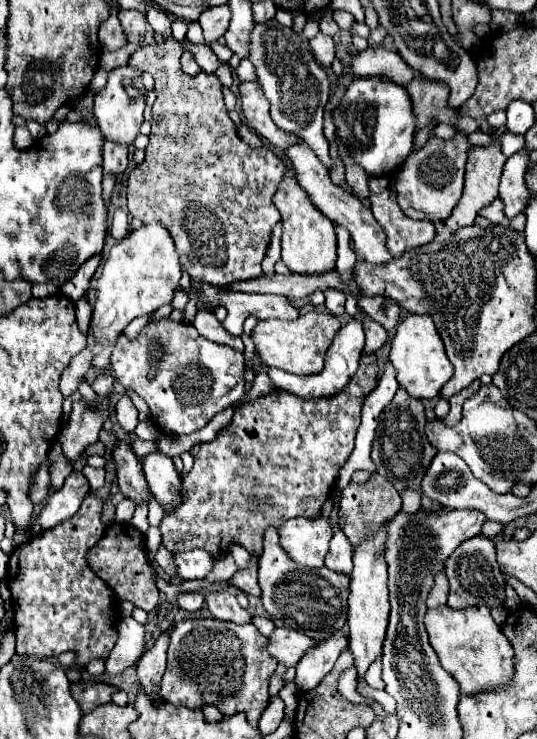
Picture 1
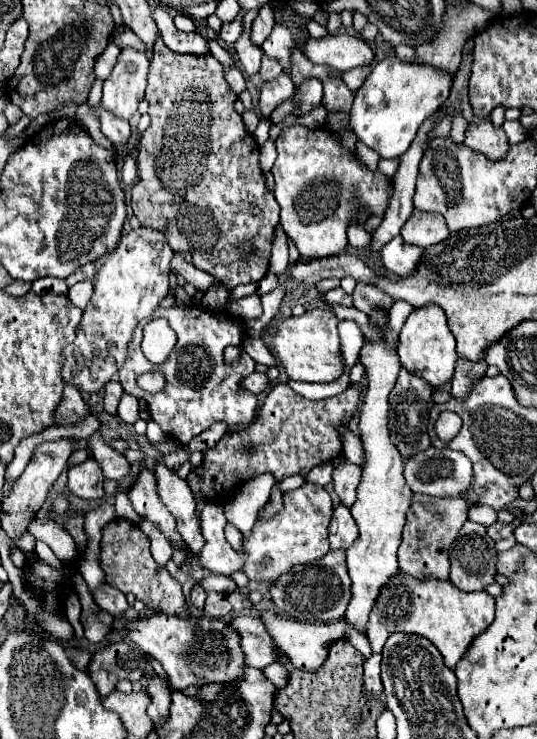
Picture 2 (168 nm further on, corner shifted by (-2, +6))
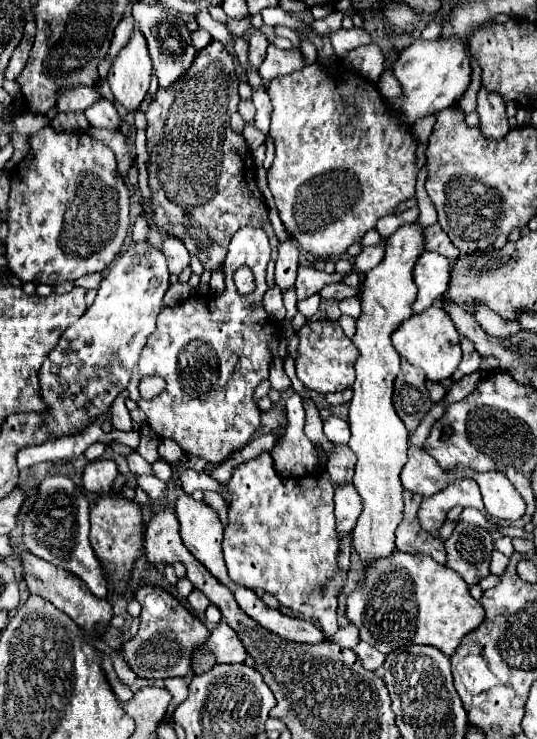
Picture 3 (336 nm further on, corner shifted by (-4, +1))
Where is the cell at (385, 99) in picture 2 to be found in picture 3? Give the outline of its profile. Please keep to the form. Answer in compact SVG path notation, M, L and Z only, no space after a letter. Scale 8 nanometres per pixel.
M437 38L415 40L403 54L391 64L395 78L403 86L403 98L391 100L407 126L413 126L417 118L431 116L451 104L457 104L459 96L467 90L467 76L471 74L471 60L467 56L467 44L461 38Z

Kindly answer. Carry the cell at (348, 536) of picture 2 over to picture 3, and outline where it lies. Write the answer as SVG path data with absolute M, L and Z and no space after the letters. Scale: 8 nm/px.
M339 484L335 486L335 518L337 518L337 532L339 538L347 536L361 512L361 500L355 492L353 484Z

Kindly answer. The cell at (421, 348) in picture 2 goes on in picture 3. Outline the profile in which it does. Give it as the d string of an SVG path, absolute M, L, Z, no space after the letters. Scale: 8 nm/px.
M433 304L431 308L413 314L409 320L399 324L399 328L391 334L395 350L407 358L413 366L419 366L425 370L427 378L433 382L441 382L453 376L461 362L461 348L459 348L459 332L447 312L443 312L441 306Z

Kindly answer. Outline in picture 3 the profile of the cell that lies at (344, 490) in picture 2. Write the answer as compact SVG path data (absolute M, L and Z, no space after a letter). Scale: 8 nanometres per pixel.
M337 444L333 452L329 454L327 462L327 474L333 484L351 482L353 480L353 466L355 466L355 454L347 444Z

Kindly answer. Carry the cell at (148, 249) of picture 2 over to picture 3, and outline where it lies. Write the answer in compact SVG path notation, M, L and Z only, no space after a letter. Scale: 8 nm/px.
M149 242L129 246L125 254L121 254L115 260L115 264L105 272L95 302L71 328L67 328L67 332L63 332L57 348L51 350L51 354L39 368L39 388L43 394L43 402L47 404L47 410L43 412L45 416L43 426L47 428L49 440L81 434L101 414L109 412L111 402L117 398L119 392L127 388L131 370L139 362L141 350L147 344L151 332L155 330L155 318L161 312L161 300L167 288L169 288L167 260L163 252L153 248Z

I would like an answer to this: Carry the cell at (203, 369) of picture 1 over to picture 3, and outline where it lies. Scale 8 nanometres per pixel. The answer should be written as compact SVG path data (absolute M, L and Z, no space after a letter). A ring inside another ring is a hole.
M239 228L229 242L229 252L223 262L225 272L225 292L223 296L191 296L183 304L163 308L157 316L157 330L147 340L147 346L141 352L139 364L133 368L131 382L127 386L129 398L139 404L139 408L147 414L147 424L159 438L175 440L185 454L199 456L209 460L211 464L221 464L231 454L239 452L260 425L261 411L253 404L253 390L259 382L267 380L269 366L273 362L273 354L269 350L269 340L279 332L279 326L267 316L263 308L263 294L267 292L265 284L265 266L269 262L269 240L261 228ZM247 264L255 274L255 292L249 296L241 296L233 284L233 274L239 266ZM147 376L161 376L165 380L165 388L159 396L151 400L139 398L139 382Z

